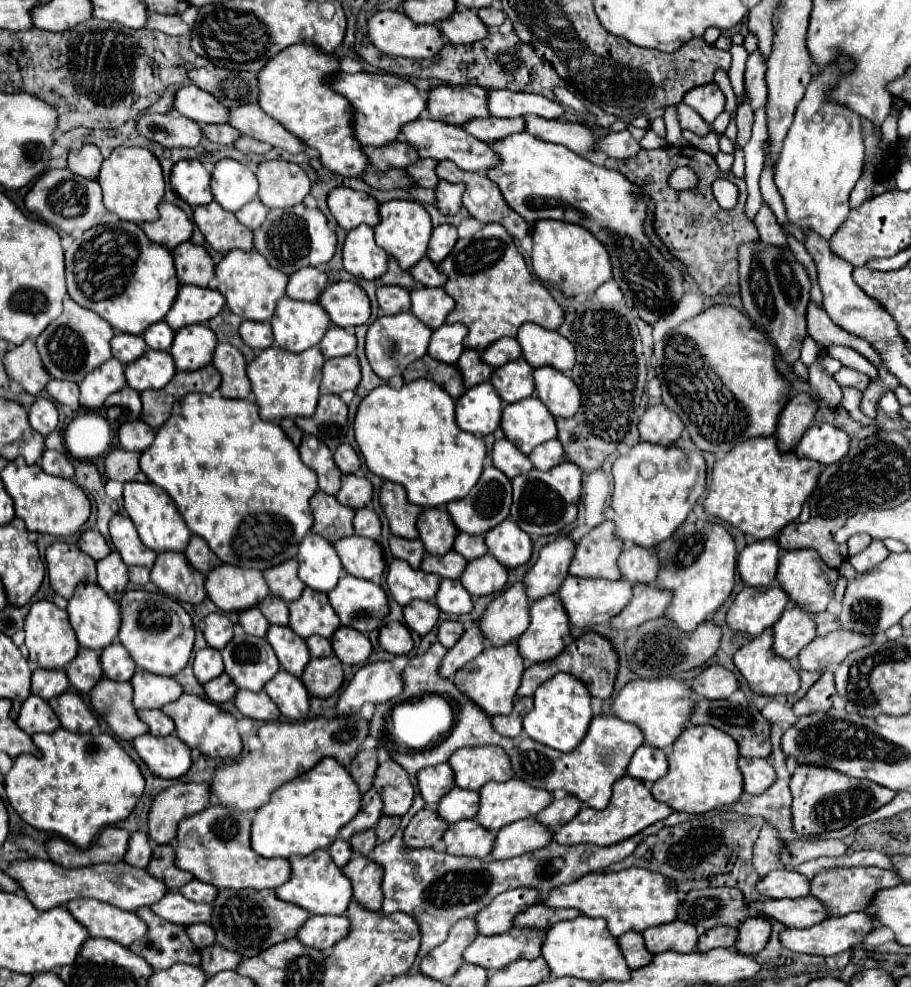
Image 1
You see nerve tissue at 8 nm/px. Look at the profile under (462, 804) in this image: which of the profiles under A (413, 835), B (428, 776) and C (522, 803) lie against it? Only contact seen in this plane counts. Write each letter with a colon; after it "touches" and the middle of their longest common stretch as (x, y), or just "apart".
A: touches (441, 816)
B: touches (444, 795)
C: touches (478, 805)

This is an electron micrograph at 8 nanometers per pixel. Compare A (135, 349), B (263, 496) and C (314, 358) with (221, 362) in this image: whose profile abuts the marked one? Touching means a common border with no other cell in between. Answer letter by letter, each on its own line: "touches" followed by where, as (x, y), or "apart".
A: apart
B: touches (230, 397)
C: touches (250, 383)

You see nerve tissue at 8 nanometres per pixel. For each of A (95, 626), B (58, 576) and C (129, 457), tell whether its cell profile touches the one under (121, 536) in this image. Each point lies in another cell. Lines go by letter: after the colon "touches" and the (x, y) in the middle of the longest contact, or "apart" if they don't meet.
A: apart
B: apart
C: apart

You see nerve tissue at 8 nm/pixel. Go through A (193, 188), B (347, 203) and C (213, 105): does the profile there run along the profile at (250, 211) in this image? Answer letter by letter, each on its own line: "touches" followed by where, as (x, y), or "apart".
A: apart
B: apart
C: apart

